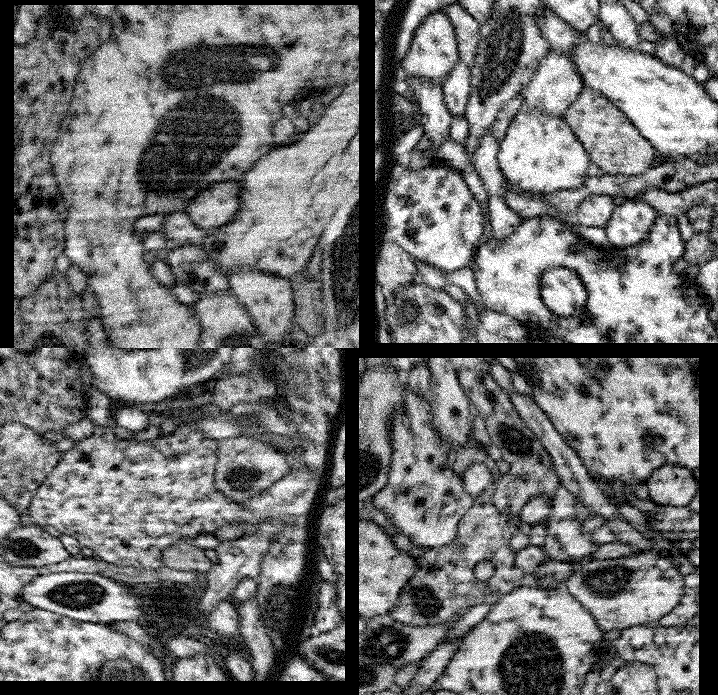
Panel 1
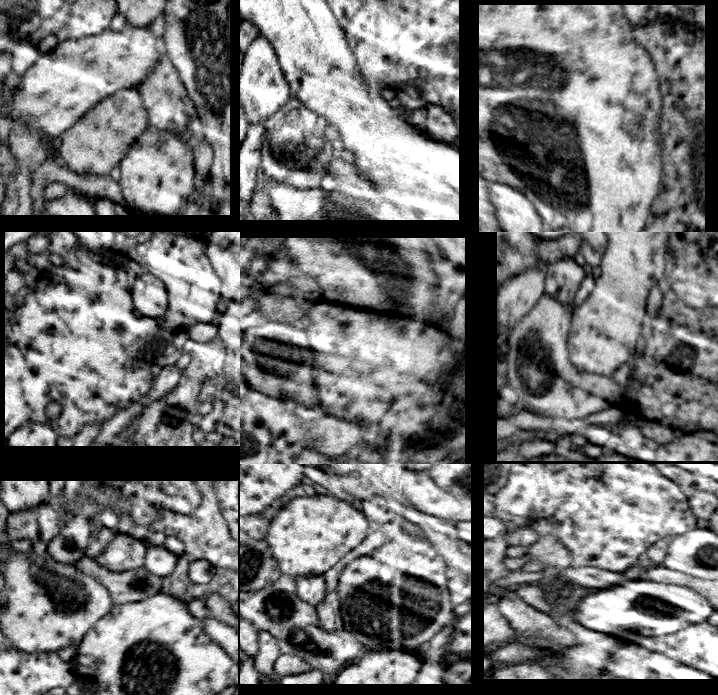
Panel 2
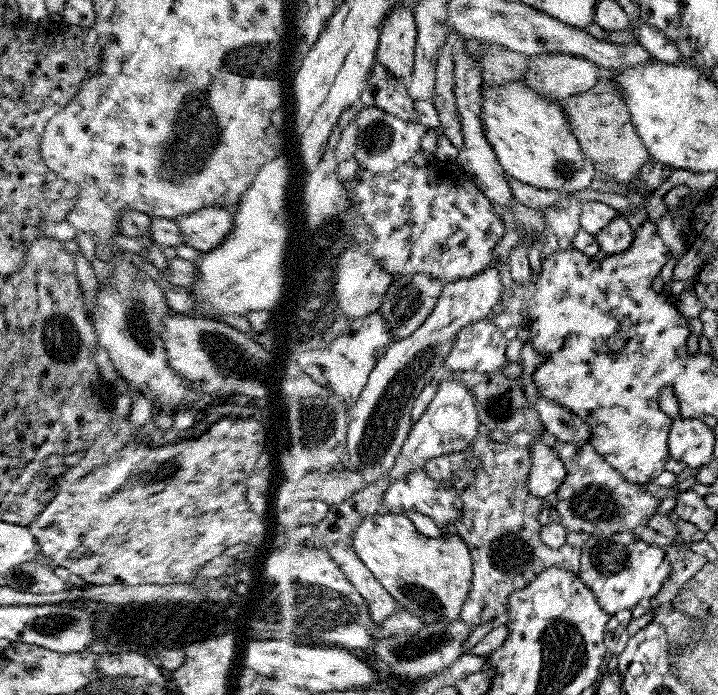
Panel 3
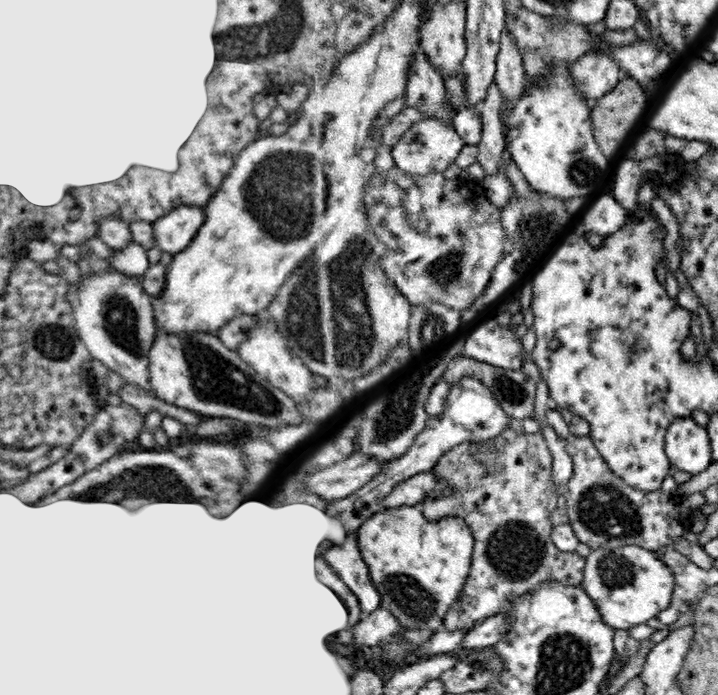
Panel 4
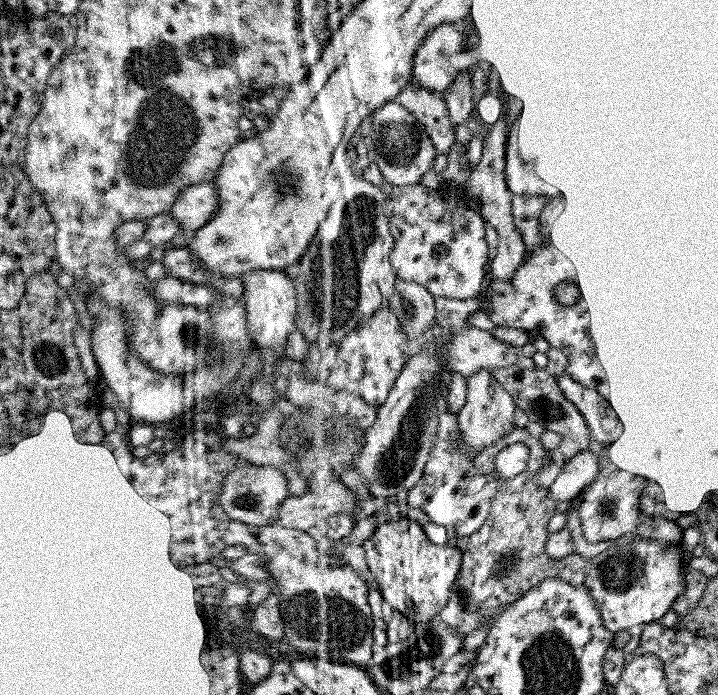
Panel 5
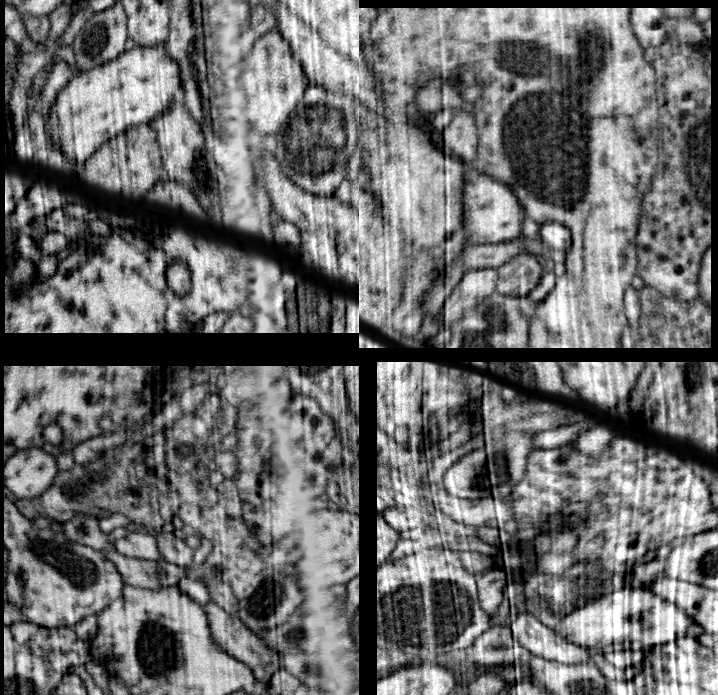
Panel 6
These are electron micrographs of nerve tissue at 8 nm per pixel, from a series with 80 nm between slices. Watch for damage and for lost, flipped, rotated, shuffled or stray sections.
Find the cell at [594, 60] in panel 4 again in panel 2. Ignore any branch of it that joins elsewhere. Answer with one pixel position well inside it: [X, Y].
[167, 107]

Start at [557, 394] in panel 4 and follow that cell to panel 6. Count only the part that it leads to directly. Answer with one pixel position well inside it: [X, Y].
[101, 322]

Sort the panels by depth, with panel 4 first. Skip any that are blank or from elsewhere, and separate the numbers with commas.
4, 3, 5, 1, 2, 6

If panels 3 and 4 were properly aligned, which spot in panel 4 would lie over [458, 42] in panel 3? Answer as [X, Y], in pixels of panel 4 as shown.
[506, 61]

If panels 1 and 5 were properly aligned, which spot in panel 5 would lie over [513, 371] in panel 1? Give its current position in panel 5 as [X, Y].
[553, 355]

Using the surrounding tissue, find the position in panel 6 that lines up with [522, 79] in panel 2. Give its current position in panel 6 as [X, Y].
[546, 75]

